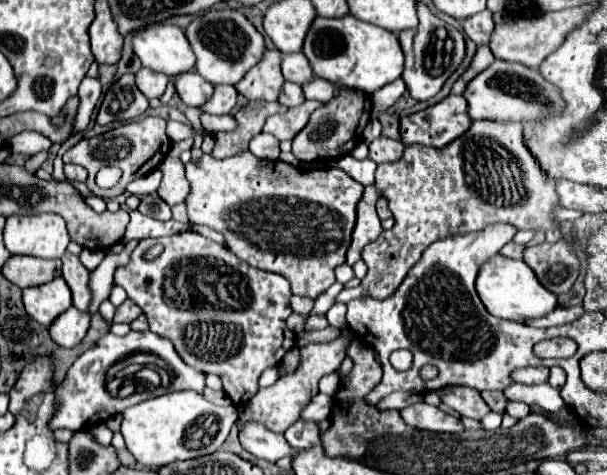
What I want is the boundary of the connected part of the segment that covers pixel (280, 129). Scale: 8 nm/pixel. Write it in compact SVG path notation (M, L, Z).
M306 101L300 107L288 109L288 113L284 113L284 115L272 115L264 125L264 133L270 133L270 135L278 137L280 141L294 139L294 135L298 131L302 131L302 127L308 123L310 115L322 105L324 103L320 103L320 101Z

